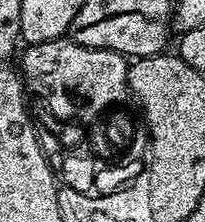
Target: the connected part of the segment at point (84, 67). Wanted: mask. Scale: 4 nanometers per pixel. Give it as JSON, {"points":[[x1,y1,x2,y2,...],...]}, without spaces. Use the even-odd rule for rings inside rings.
{"points":[[55,38,49,42,33,42,25,45,24,59,18,65,19,73,26,92,36,92,32,84,38,88,72,88,82,90,82,94,114,94,127,103,130,95,128,92,128,67,129,59,123,54,102,48,86,48,82,44,73,42,71,38]]}

